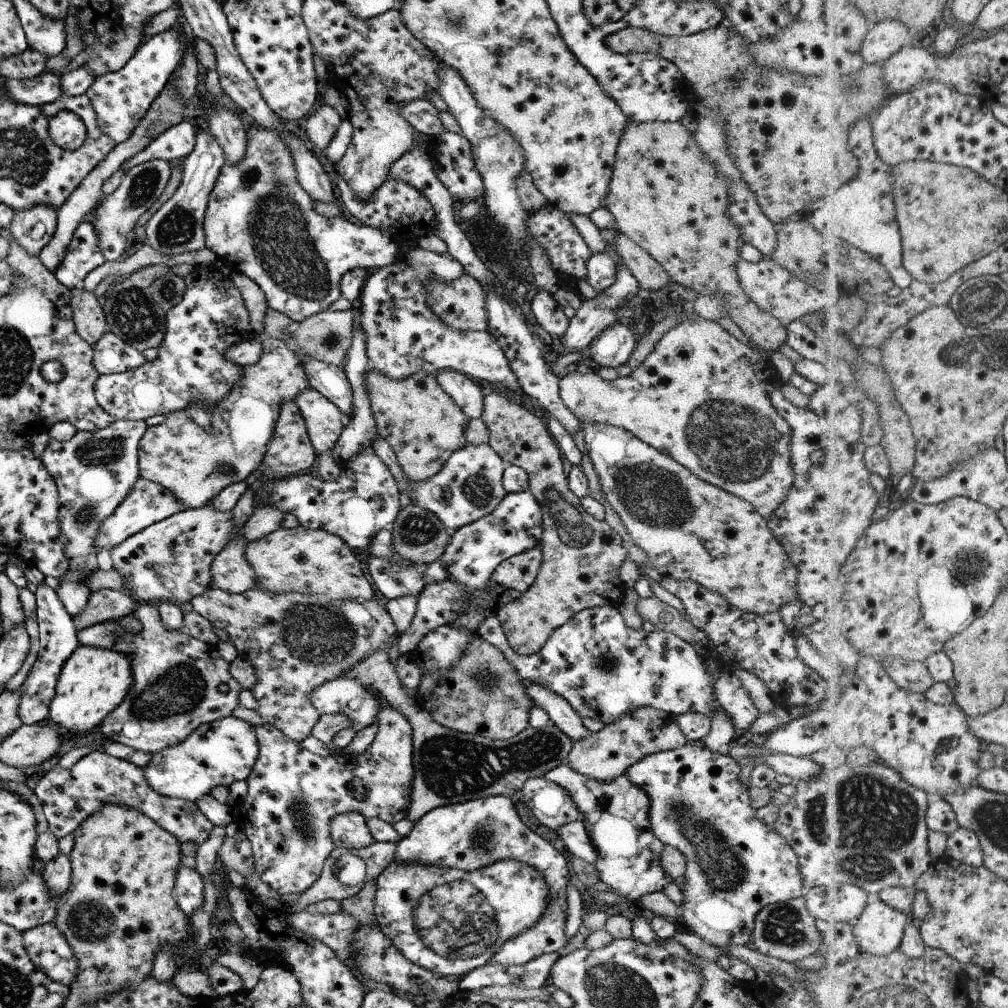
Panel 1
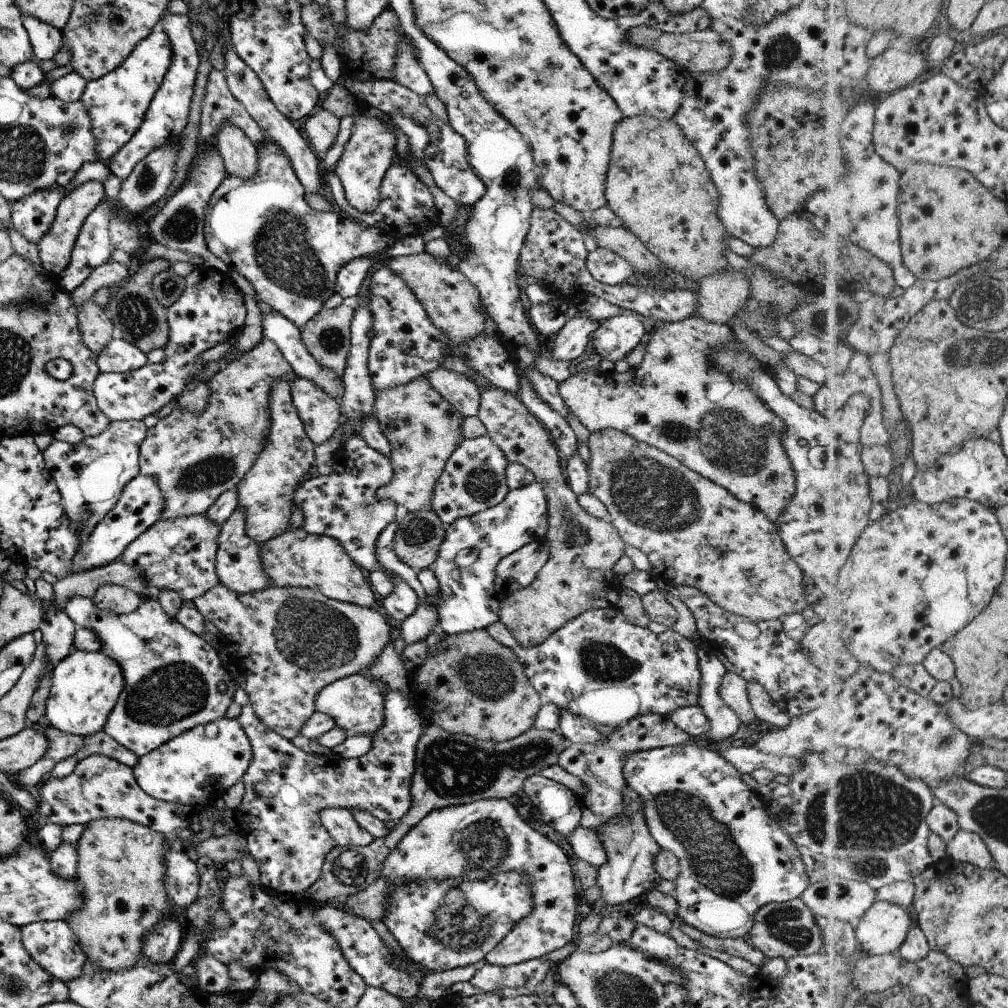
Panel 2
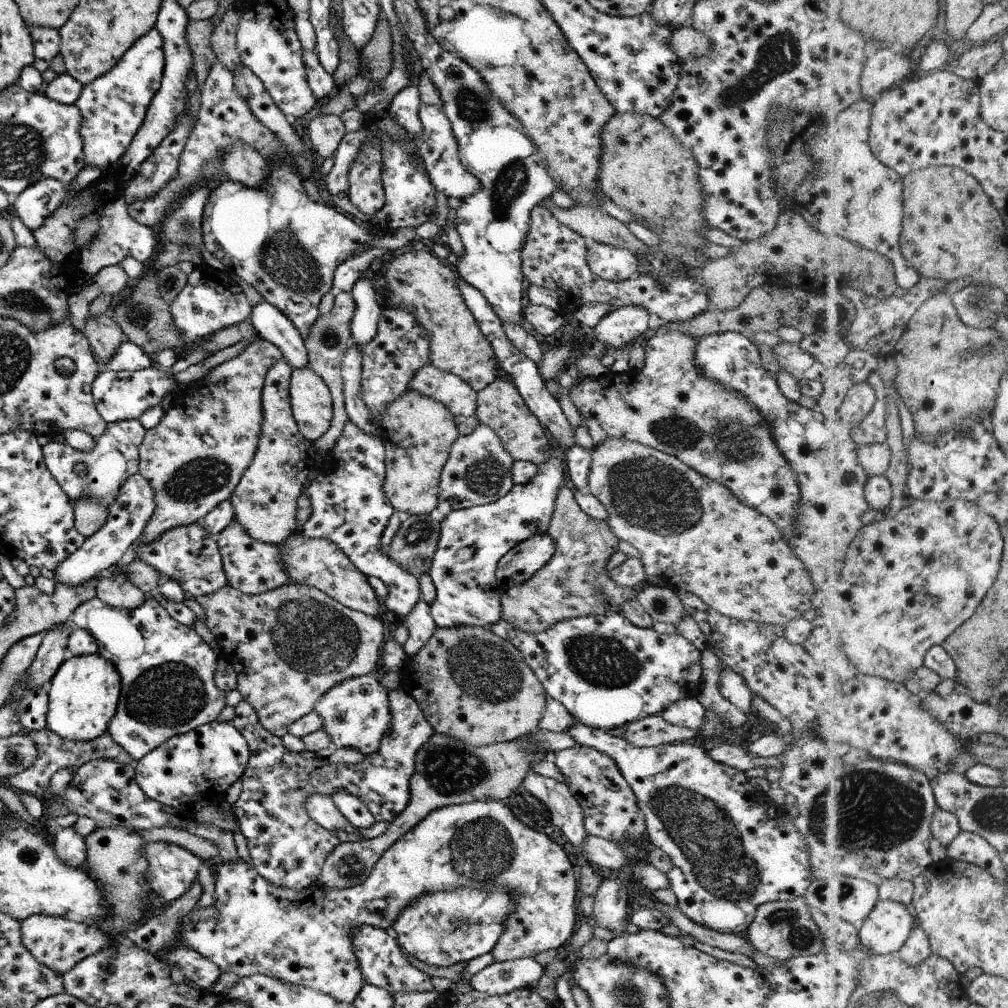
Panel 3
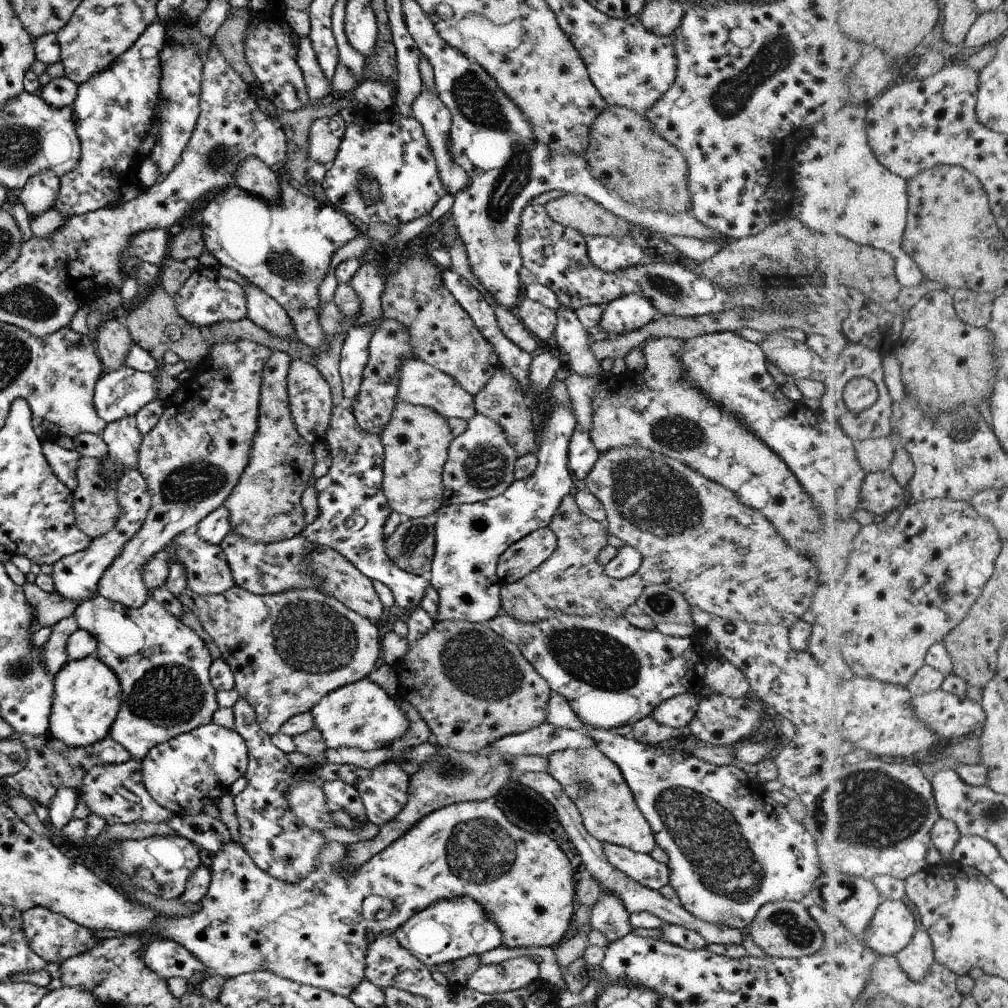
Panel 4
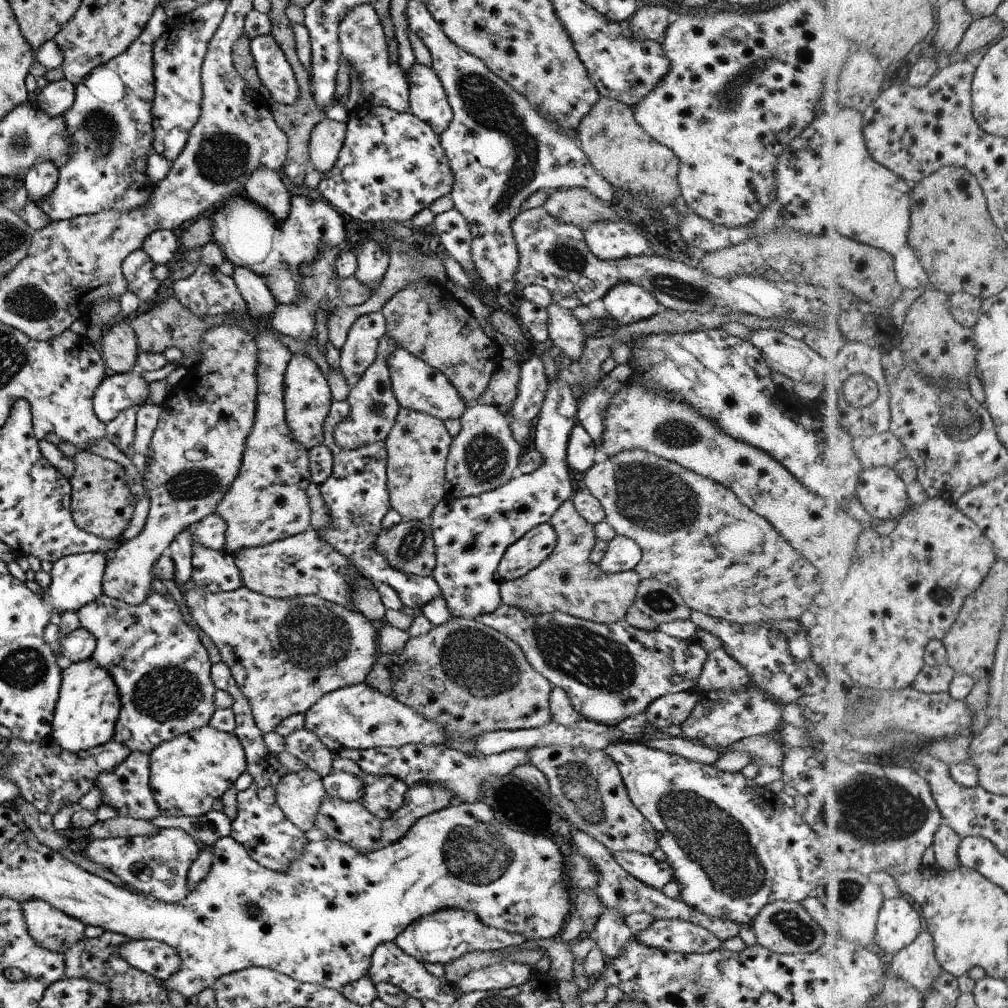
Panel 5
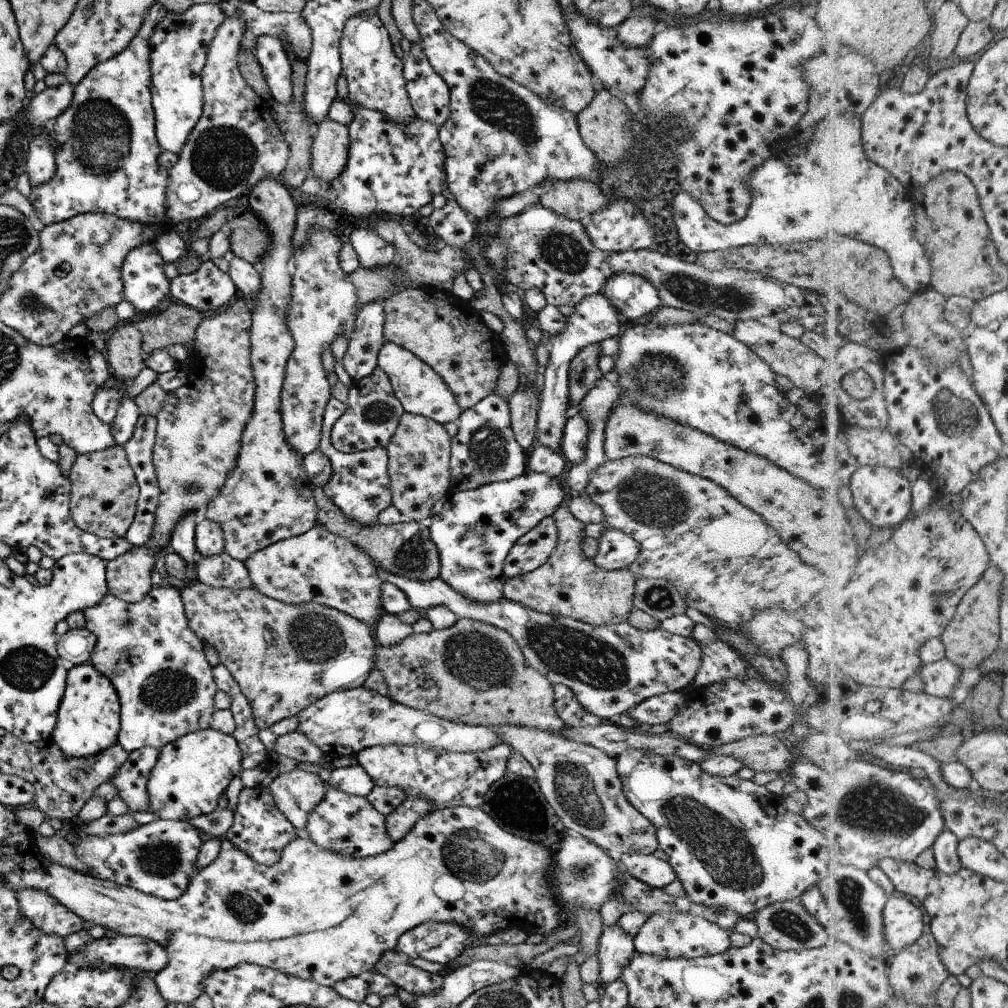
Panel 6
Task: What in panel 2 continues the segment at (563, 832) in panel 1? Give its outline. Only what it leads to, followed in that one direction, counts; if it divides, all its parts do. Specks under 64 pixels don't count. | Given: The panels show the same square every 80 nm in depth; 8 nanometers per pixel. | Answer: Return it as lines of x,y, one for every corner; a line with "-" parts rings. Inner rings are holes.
579,825
566,840
578,861
584,861
596,869
607,864
607,854
603,851
599,834

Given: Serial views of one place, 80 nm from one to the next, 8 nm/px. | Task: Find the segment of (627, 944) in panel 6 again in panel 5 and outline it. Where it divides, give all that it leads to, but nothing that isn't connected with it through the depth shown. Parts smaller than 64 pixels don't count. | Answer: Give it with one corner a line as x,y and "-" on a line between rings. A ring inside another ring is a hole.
603,909
596,916
592,937
595,946
603,953
604,960
618,955
623,945
632,938
630,928
624,923
624,916
615,909

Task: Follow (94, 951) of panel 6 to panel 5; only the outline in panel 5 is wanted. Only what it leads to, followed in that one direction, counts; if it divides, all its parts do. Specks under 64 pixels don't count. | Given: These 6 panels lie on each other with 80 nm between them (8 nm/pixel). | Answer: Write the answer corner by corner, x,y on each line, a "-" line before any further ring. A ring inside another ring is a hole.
155,939
130,940
118,948
118,953
132,967
162,981
180,968
178,952

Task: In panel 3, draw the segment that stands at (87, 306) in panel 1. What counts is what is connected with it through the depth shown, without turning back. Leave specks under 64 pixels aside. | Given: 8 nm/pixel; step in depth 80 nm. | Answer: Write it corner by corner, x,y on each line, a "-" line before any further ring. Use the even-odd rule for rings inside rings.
103,314
87,317
82,334
87,338
92,354
101,365
106,365
115,350
121,348
119,344
127,342
117,322
105,318

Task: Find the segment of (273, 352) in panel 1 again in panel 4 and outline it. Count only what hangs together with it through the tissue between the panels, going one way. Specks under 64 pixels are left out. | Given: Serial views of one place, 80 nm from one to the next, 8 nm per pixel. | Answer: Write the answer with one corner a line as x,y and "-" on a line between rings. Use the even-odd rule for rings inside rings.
251,341
223,342
213,348
207,360
193,370
184,383
178,384
165,402
157,424
142,436
138,446
136,471
145,481
151,506
139,530
123,545
121,552
103,571
96,586
96,595
127,608
139,608
150,592
145,588
140,571
177,534
195,526
229,496
240,474
247,466
251,443
257,428
261,373
271,350

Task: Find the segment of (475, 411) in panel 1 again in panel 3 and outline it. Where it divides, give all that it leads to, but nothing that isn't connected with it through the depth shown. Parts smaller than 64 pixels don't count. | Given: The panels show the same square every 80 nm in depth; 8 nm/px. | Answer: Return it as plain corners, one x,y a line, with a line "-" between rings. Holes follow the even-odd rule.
433,365
416,370
408,388
439,401
454,416
473,416
475,412
476,392
457,375

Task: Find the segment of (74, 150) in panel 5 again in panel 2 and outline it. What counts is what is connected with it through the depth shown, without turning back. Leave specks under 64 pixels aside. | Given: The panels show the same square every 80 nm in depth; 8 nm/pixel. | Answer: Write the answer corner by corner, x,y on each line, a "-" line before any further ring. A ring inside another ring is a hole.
157,28
143,38
129,52
117,68
108,74
87,81
79,98
89,116
89,130
95,138
95,158
101,163
110,159
131,139
143,121
151,98
161,85
161,80
171,64
171,48
167,36

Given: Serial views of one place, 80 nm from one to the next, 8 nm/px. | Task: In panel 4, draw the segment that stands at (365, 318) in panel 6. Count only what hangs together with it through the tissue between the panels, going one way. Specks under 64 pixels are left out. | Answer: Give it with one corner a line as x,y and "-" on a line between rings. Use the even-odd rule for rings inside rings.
380,320
368,325
360,325
359,327
349,326
348,333
340,348
338,373
342,382
343,398
349,403
348,408
350,408
351,403
355,400
356,392
358,391
362,377
362,370
368,359
367,343
379,323

